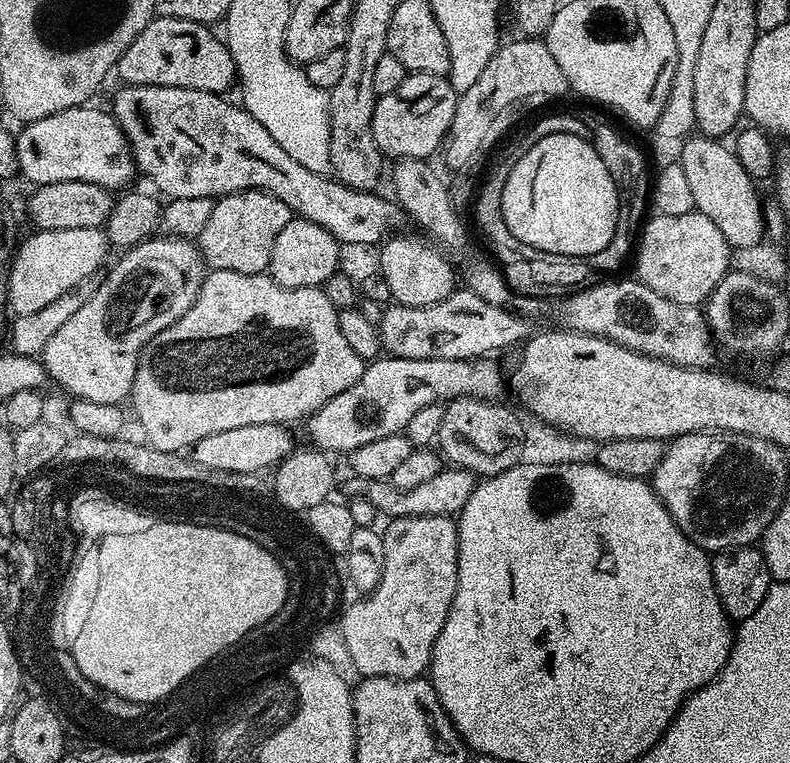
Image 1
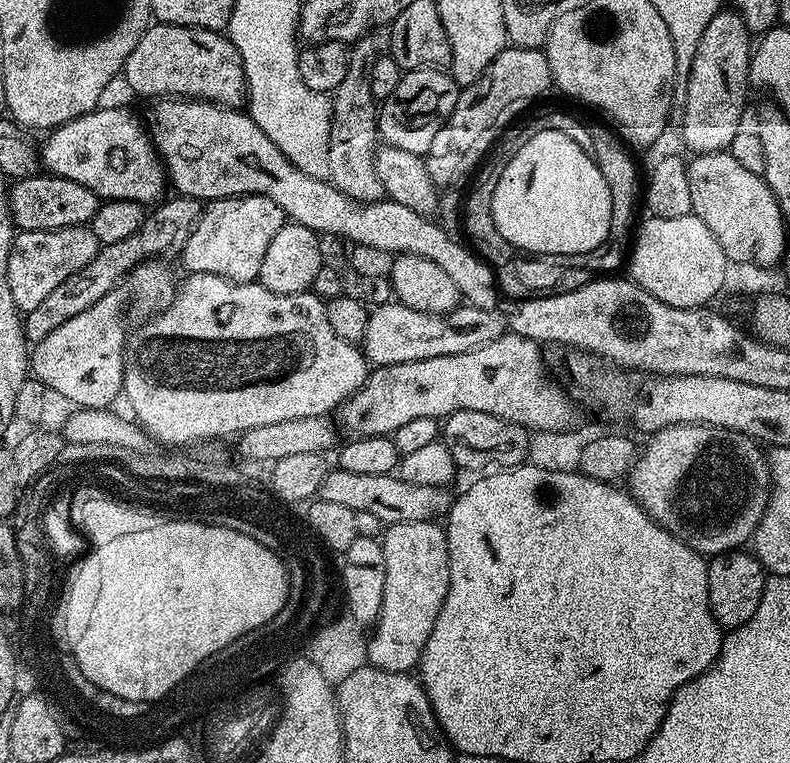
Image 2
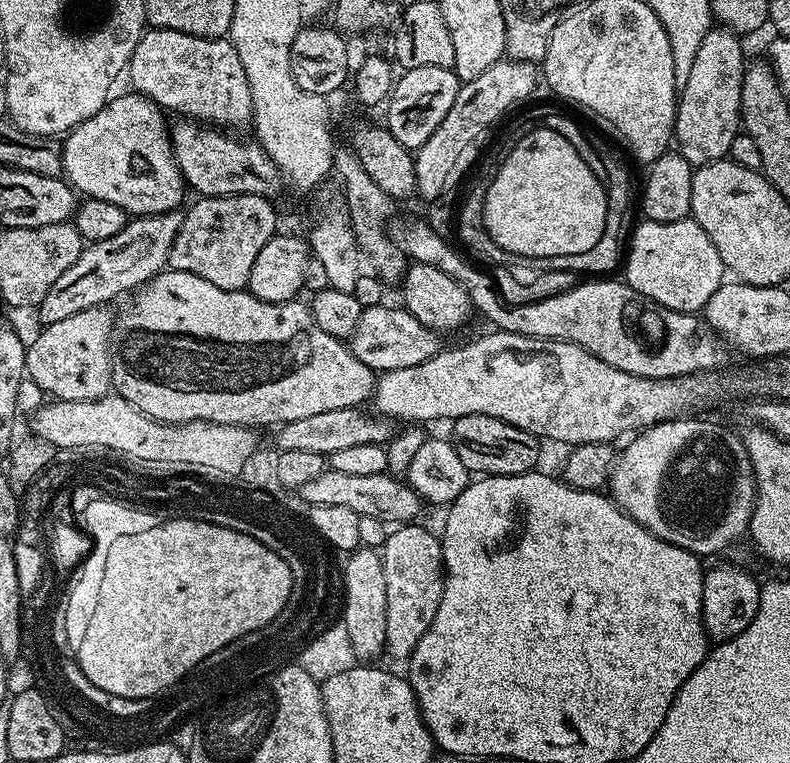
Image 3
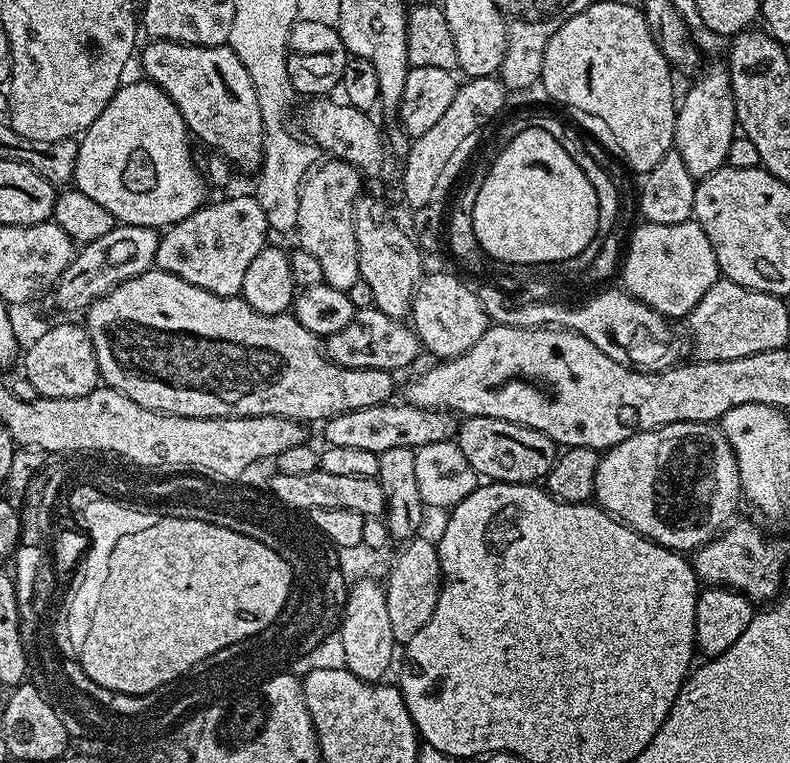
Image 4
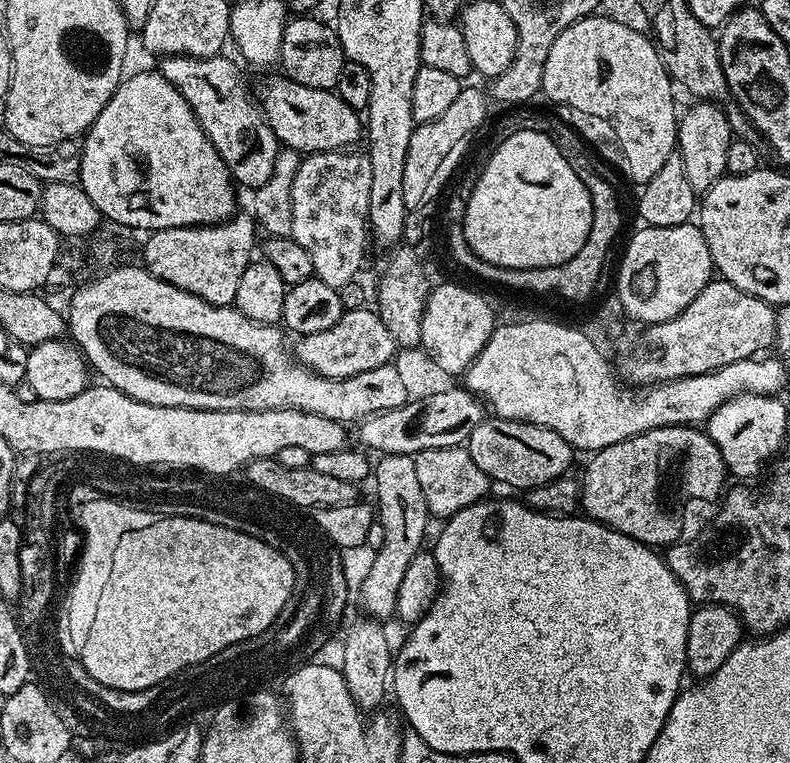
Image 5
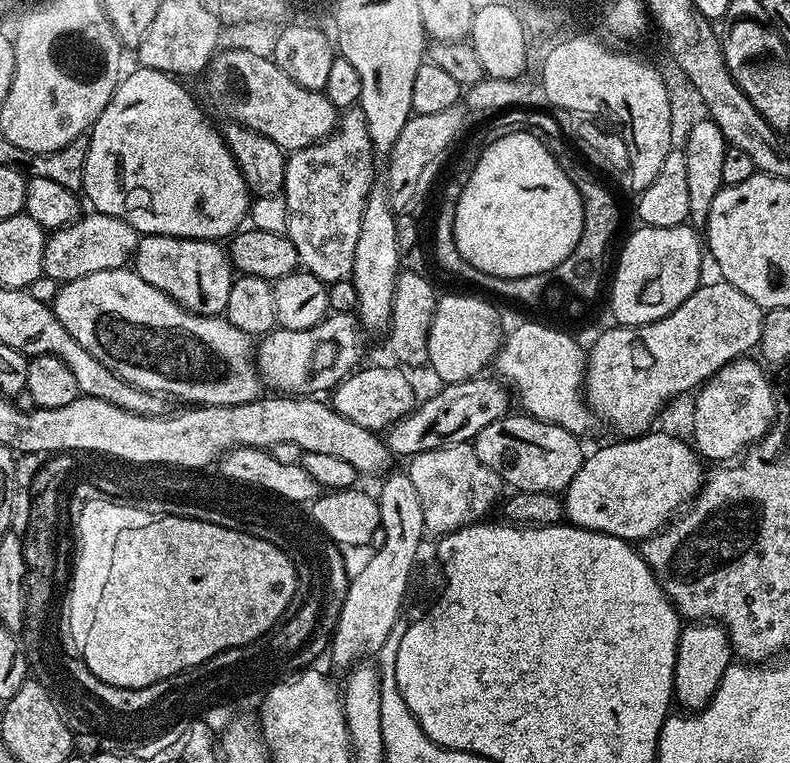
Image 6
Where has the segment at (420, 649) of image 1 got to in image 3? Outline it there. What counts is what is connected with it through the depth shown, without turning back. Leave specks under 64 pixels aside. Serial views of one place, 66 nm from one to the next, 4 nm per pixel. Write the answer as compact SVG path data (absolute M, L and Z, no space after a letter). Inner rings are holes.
M432 532L417 536L389 535L382 547L386 574L386 642L387 655L407 658L418 646L422 634L438 614L438 602L444 593L444 549Z

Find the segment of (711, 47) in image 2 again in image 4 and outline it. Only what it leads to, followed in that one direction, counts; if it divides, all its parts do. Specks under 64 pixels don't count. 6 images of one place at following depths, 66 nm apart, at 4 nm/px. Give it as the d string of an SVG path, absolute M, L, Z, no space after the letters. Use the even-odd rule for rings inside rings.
M720 63L706 68L695 77L697 80L689 86L688 93L685 94L684 100L682 96L676 109L674 151L682 154L686 170L690 170L690 174L698 182L714 174L714 170L727 165L730 142L738 134L736 107L731 97L732 87L727 67Z

